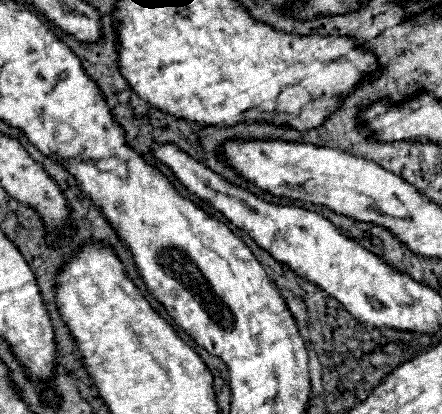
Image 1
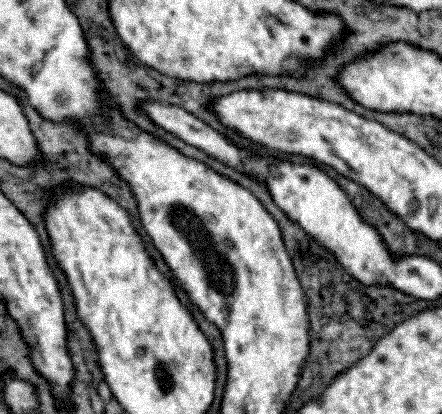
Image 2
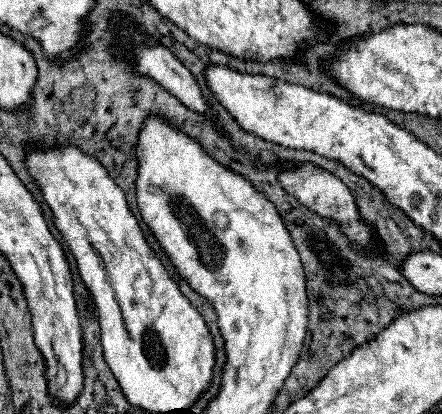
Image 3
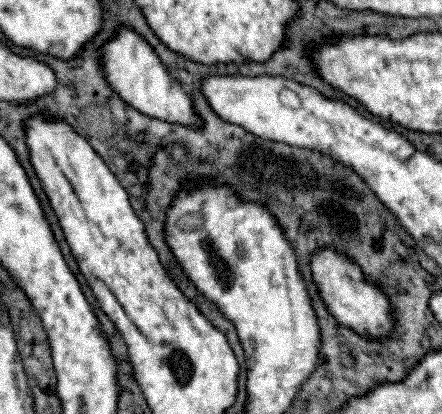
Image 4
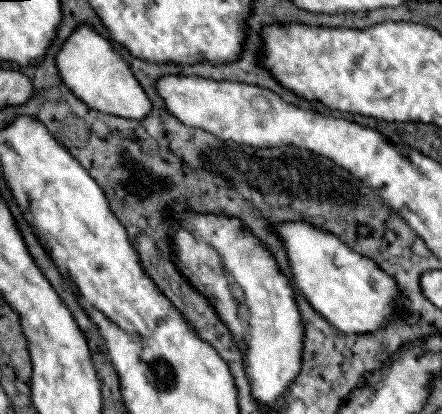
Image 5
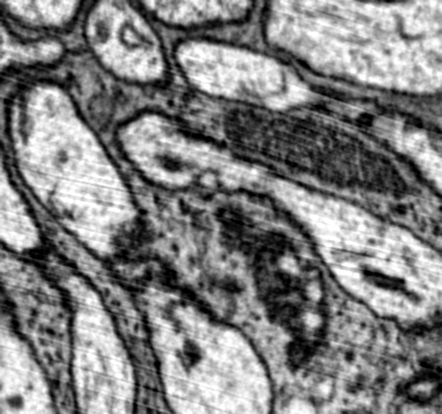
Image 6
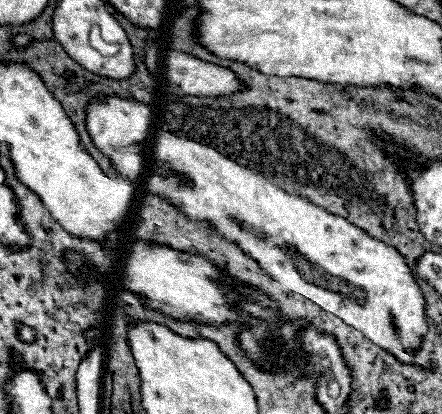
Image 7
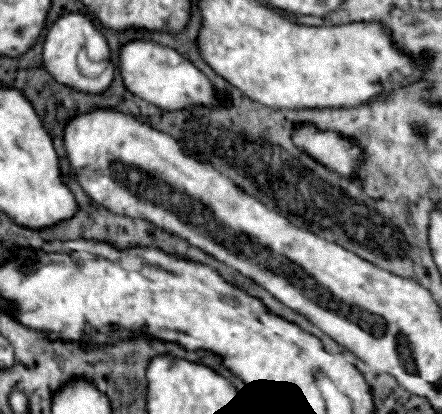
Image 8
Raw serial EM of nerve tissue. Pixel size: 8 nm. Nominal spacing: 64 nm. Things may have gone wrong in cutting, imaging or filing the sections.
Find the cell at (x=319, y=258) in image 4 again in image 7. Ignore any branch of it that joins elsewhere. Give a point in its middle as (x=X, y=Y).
(x=362, y=285)

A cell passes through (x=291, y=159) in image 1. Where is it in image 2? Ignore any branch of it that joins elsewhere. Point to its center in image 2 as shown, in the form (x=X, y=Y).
(x=405, y=176)

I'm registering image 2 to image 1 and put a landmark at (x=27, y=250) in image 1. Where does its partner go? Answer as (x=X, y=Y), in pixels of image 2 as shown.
(x=24, y=209)

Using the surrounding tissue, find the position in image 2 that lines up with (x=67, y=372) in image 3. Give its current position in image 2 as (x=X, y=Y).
(x=64, y=398)

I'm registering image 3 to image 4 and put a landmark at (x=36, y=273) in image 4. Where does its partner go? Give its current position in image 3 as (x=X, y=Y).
(x=15, y=238)

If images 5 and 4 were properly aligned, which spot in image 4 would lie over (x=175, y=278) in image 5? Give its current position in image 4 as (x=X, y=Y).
(x=189, y=280)

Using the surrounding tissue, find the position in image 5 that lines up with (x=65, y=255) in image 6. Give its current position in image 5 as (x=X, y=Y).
(x=37, y=276)

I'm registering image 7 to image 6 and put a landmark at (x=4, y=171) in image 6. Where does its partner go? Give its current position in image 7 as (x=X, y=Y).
(x=7, y=166)

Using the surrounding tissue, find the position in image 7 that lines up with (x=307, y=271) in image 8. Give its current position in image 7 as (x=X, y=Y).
(x=300, y=247)

